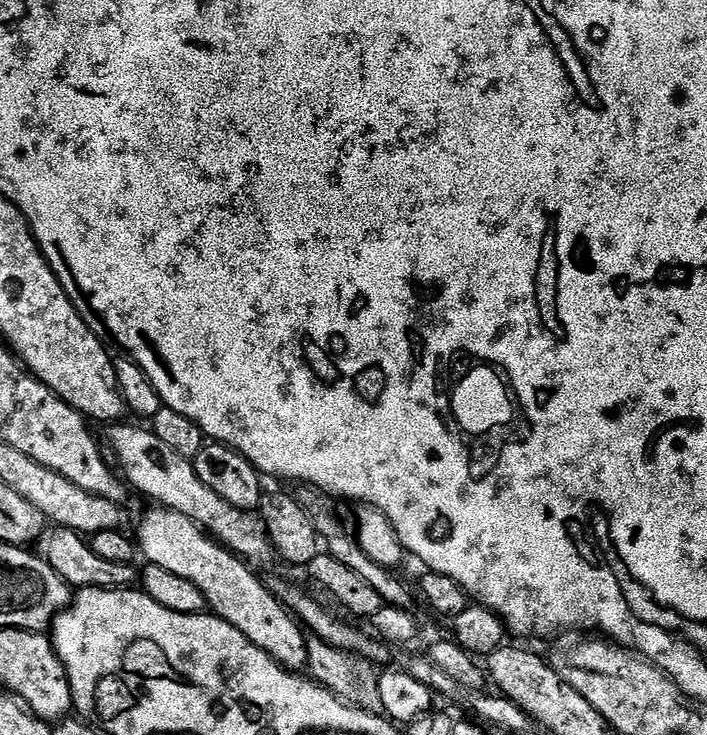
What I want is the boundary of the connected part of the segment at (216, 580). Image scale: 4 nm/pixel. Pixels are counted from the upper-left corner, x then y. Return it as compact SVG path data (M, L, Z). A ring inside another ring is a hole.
M152 510L156 512L144 512L140 516L140 540L138 536L138 552L149 564L162 566L170 570L170 574L178 574L178 578L186 578L186 582L194 582L198 590L202 590L204 603L215 615L222 617L230 626L234 626L258 650L270 654L283 668L297 674L303 673L308 667L308 643L305 631L296 618L277 600L267 583L263 584L245 561L241 560L235 552L229 552L223 544L211 539L204 529L198 527L186 514L178 514L167 510Z

